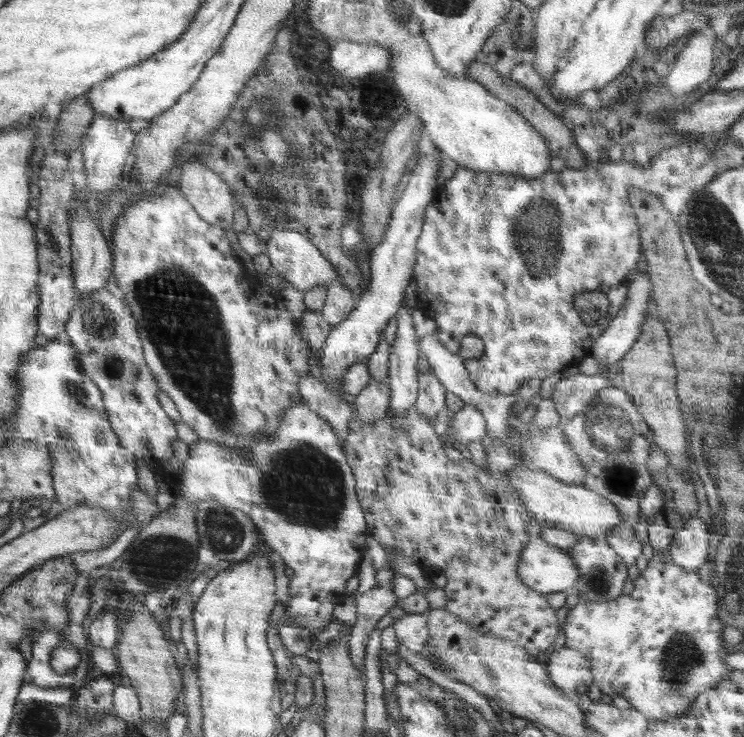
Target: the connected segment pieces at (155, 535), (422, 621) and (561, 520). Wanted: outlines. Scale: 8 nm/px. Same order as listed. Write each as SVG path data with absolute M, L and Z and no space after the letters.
M178 498L142 528L128 550L119 556L122 565L115 572L116 579L125 586L124 590L141 597L166 589L179 590L182 585L192 583L200 574L197 562L199 543L193 505Z
M406 613L402 618L396 618L392 622L392 628L398 638L398 644L420 654L429 653L427 648L429 632L424 613Z
M516 465L510 472L510 486L524 500L525 508L539 524L564 528L576 535L605 538L605 534L613 526L622 524L617 506L609 498L590 490L583 485L564 484L546 472L536 472L522 465Z

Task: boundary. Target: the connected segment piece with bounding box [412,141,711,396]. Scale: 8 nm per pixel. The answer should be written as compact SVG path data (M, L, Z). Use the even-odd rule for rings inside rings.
M685 141L684 144L675 145L667 142L666 148L660 152L656 159L645 164L630 163L630 161L610 161L601 168L585 165L578 169L565 168L562 172L551 171L541 175L538 179L527 179L523 176L511 175L500 171L477 171L471 168L458 166L450 181L444 183L435 190L435 196L428 203L425 210L421 235L415 246L415 265L413 268L413 280L418 284L420 296L417 297L417 308L436 325L436 338L450 352L458 354L461 349L461 340L468 334L480 338L484 342L484 354L481 358L465 360L465 368L469 370L469 377L482 392L494 395L512 395L529 379L543 380L557 373L562 366L570 362L580 362L580 358L586 358L602 332L606 331L609 324L616 318L621 310L629 290L616 290L624 284L624 276L638 264L640 260L640 240L638 240L638 226L636 220L630 220L628 216L628 186L635 186L640 190L650 191L660 196L675 186L681 186L691 179L693 172L704 164L711 163L710 151L702 143Z

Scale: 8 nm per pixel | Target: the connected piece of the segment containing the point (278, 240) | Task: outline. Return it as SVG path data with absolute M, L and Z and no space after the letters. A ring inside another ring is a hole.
M282 229L273 232L266 243L271 266L300 291L310 290L319 284L328 287L333 282L333 278L338 276L336 268L318 252L318 248L310 244L310 240L306 240L296 230Z

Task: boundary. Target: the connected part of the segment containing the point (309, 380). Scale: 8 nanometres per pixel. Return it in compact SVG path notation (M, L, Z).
M311 373L301 380L300 392L301 399L308 403L310 410L324 416L336 428L337 436L345 441L349 435L349 421L353 412L344 407L341 400L334 398L323 382Z

